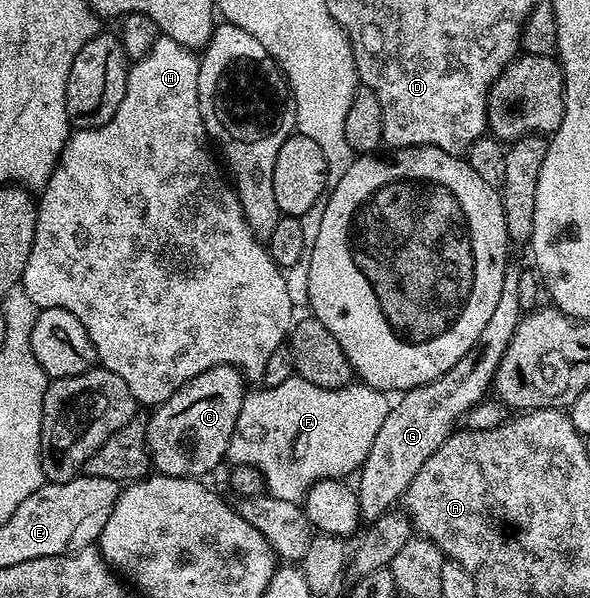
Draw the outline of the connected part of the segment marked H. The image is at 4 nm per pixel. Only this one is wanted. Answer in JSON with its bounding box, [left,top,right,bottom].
[20,36,296,408]

